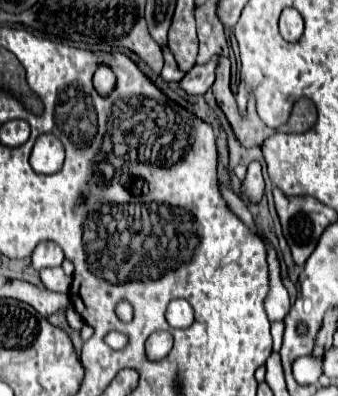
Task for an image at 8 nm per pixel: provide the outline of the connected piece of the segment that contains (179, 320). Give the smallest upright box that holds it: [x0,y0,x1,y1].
[167,299,193,329]

